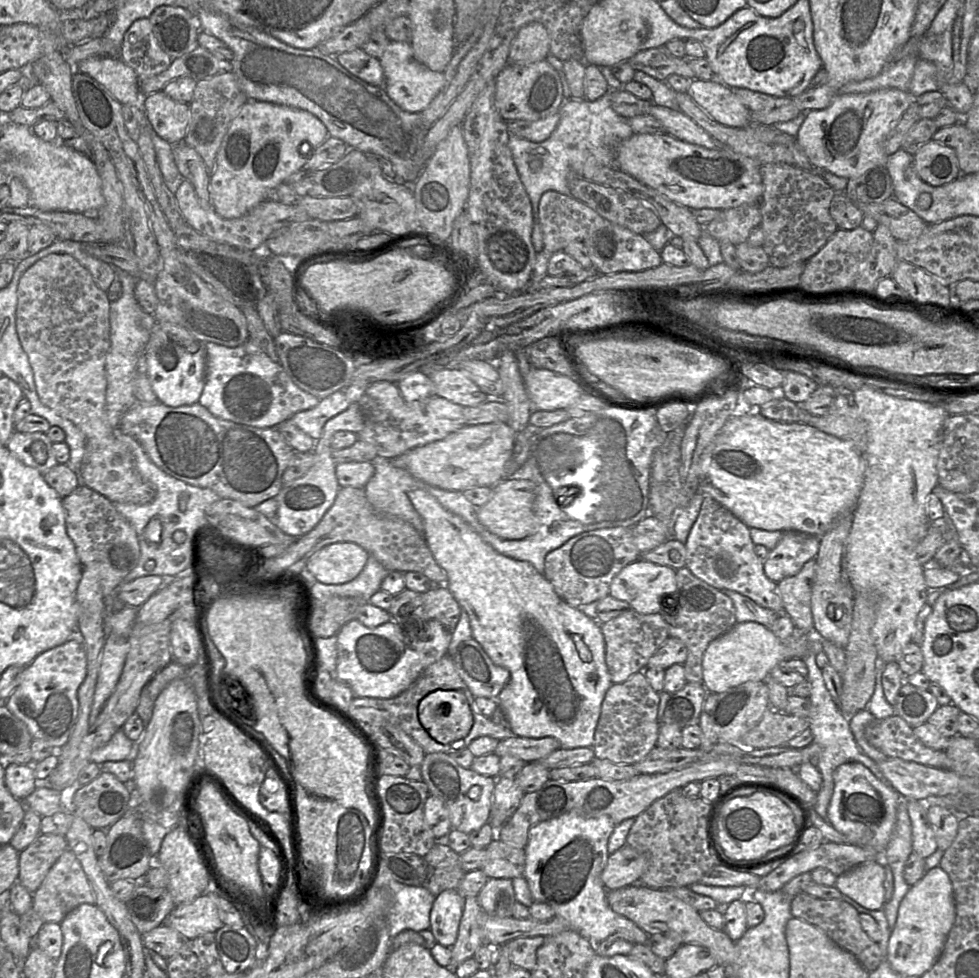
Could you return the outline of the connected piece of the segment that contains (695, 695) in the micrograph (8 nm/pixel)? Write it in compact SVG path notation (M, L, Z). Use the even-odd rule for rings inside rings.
M687 682L681 690L671 694L662 723L675 724L680 729L699 724L707 693L704 684Z

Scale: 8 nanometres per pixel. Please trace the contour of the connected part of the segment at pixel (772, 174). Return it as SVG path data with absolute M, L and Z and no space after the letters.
M769 163L760 166L763 195L759 202L764 232L763 249L774 267L788 267L806 262L815 255L839 229L829 208L836 191L822 178L821 172L788 165Z

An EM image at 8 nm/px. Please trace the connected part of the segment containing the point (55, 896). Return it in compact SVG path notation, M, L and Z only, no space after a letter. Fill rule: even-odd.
M67 848L50 868L39 888L33 893L32 908L44 923L60 924L66 915L80 904L96 904L96 900L80 862Z

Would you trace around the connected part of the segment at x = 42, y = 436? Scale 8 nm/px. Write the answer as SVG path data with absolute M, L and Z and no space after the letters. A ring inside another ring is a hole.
M14 430L5 446L19 461L41 474L59 464L53 453L53 443L46 433L20 433Z

